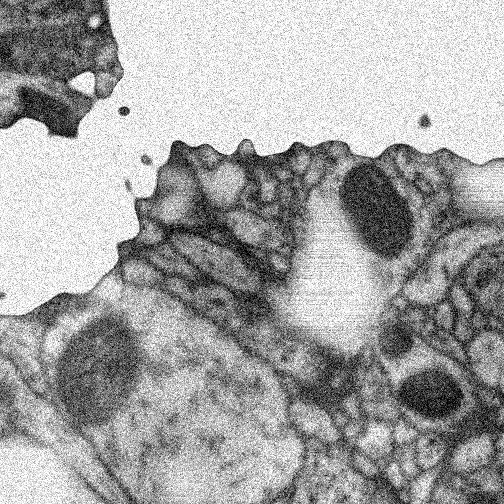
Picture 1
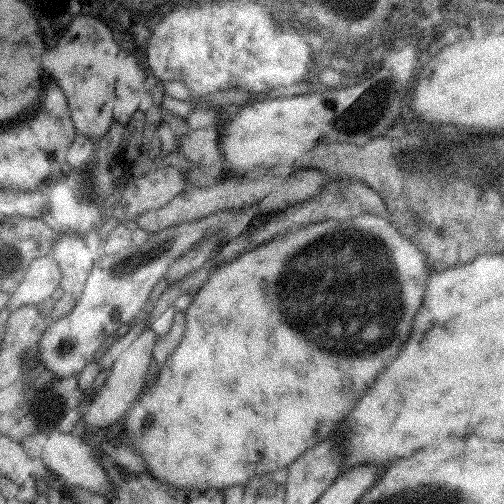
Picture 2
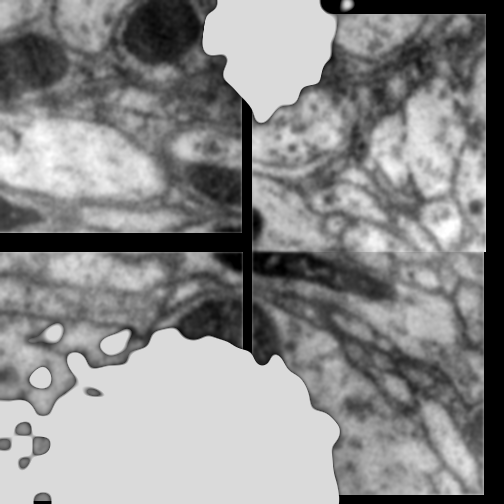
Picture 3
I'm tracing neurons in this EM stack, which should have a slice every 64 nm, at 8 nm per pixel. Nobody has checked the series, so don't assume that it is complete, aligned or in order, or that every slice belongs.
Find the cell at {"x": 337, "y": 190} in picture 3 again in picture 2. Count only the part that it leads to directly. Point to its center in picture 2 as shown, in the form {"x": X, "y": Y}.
{"x": 202, "y": 147}

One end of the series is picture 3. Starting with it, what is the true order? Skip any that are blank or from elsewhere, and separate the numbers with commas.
3, 2, 1

